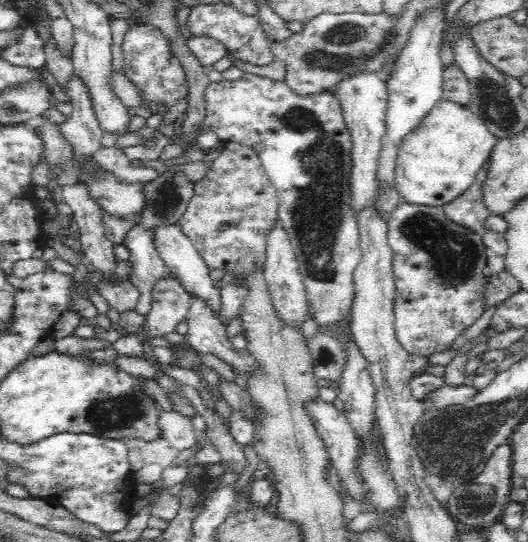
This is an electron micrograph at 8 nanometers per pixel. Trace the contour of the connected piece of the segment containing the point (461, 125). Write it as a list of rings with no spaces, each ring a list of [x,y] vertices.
[[[440,98],[439,102],[413,127],[401,141],[395,159],[395,187],[402,199],[415,204],[441,207],[464,193],[475,181],[480,169],[490,159],[492,149],[499,137],[488,130],[480,115],[470,109],[470,105],[458,103],[450,98]]]

